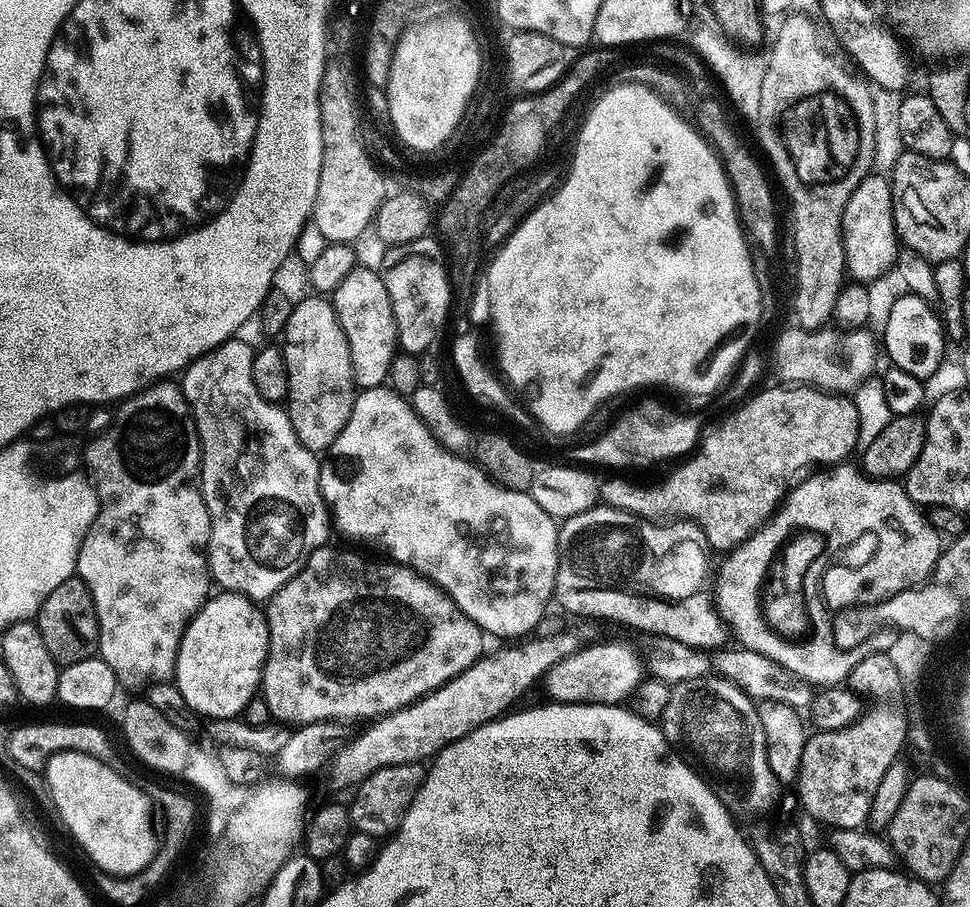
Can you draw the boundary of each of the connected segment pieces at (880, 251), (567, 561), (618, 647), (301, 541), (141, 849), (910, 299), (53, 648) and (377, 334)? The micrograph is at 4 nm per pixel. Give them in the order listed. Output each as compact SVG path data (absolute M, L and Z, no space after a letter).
M871 174L864 179L858 190L850 194L850 202L846 202L842 230L844 262L855 281L879 281L884 272L893 268L898 253L898 235L892 213L892 185L889 180Z
M597 506L563 521L558 531L560 557L554 596L566 611L617 620L628 628L649 632L649 637L665 636L703 650L723 649L729 643L730 628L714 603L714 580L708 577L708 540L691 520L653 522Z
M612 640L609 644L580 647L576 653L562 658L546 675L548 692L558 704L618 704L623 705L628 695L637 691L646 676L646 664L628 644Z
M233 338L222 342L214 350L202 354L192 361L182 373L182 391L188 403L188 408L192 411L192 420L196 424L196 433L200 439L198 487L206 502L206 510L210 514L210 538L208 539L206 555L211 583L217 589L237 592L257 602L266 602L286 582L290 582L290 578L294 578L294 574L298 574L298 570L302 570L302 566L308 561L315 548L325 547L329 543L330 513L328 505L325 504L320 493L321 461L318 459L317 453L312 452L306 446L302 446L302 442L298 442L298 434L294 434L294 426L290 426L287 411L279 403L262 398L262 394L258 394L258 386L254 386L254 378L252 377L254 348L253 345L250 346L246 341L240 339Z
M78 752L53 754L44 765L42 775L57 814L99 871L130 876L152 861L158 847L158 832L156 836L152 829L153 805L139 783L120 777L98 758Z
M900 294L888 308L888 317L884 320L882 348L888 351L891 367L906 370L914 378L925 382L940 368L944 360L944 325L941 324L937 309L931 303L913 294Z
M79 578L62 582L62 586L50 590L50 598L42 602L39 612L34 617L34 623L42 634L42 642L46 642L46 650L50 650L57 664L63 666L91 660L97 655L100 646L100 631L92 592Z
M358 266L338 282L330 299L338 314L342 334L346 334L346 346L350 346L352 380L357 389L381 387L387 381L390 362L398 355L398 330L394 322L394 306L390 306L390 294L386 294L386 282L379 271Z

